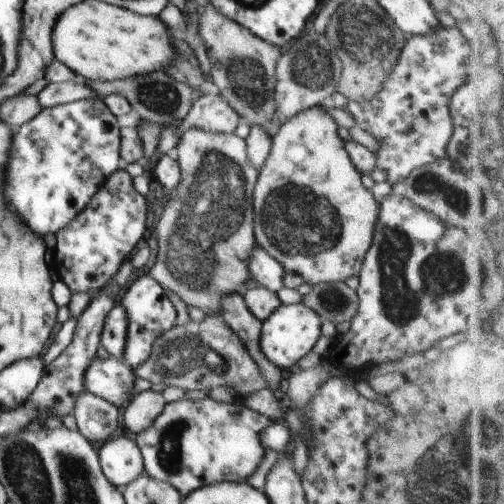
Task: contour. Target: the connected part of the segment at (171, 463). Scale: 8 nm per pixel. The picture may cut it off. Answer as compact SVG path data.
M209 396L196 401L184 398L165 403L164 410L152 426L135 435L135 441L143 456L144 473L156 480L169 482L185 497L202 486L222 481L247 482L265 457L266 448L261 443L261 432L272 423L271 418L242 403L217 402Z

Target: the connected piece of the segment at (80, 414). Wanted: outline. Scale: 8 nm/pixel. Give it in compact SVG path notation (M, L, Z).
M96 395L78 400L73 410L79 431L99 447L117 433L118 407Z

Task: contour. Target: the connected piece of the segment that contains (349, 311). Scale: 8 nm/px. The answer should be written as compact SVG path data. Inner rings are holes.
M342 281L315 284L302 302L318 313L322 322L330 320L335 325L354 318L359 307L357 291Z

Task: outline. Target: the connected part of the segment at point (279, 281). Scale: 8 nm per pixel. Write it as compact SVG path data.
M257 246L249 258L251 279L261 287L278 292L284 287L284 276L287 274L280 261L272 258L262 247Z

